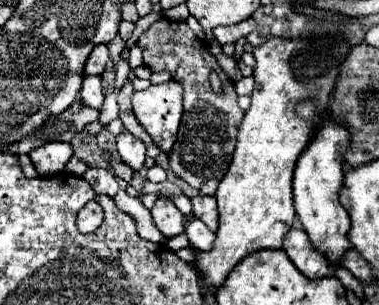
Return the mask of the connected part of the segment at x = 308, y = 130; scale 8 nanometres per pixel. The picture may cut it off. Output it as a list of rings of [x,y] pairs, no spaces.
[[[329,33],[297,37],[297,39],[273,37],[267,43],[253,49],[255,89],[251,93],[251,107],[247,109],[247,113],[239,125],[237,147],[235,147],[229,171],[223,177],[223,181],[219,183],[219,189],[215,193],[217,205],[219,205],[217,239],[215,239],[215,245],[211,251],[199,253],[199,257],[197,257],[199,269],[203,271],[201,281],[205,285],[219,287],[225,281],[225,277],[229,275],[229,271],[247,253],[255,253],[259,249],[281,249],[283,247],[283,237],[293,227],[293,219],[295,219],[293,189],[291,189],[293,169],[295,169],[299,155],[311,143],[315,129],[317,129],[315,121],[301,119],[295,113],[295,103],[311,99],[311,101],[315,101],[319,115],[327,115],[329,113],[329,95],[335,87],[335,79],[339,75],[341,63],[347,57],[347,51],[351,51],[351,43],[341,35],[329,35]]]

